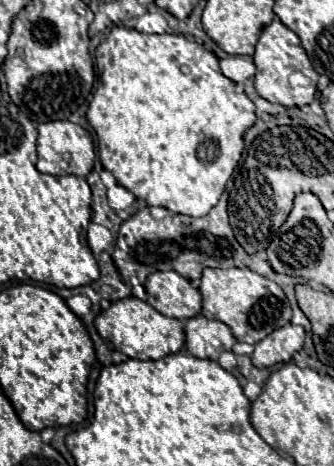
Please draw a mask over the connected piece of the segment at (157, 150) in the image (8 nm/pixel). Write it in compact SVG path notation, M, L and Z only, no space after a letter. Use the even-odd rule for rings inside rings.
M113 28L111 34L97 46L95 50L97 68L99 68L99 86L93 94L93 102L87 110L87 122L95 128L99 138L99 158L105 170L109 170L121 186L125 186L135 198L145 200L147 206L161 206L175 214L185 216L205 216L221 198L225 184L228 183L243 154L243 136L255 124L255 106L247 98L247 94L239 92L239 86L223 76L219 68L219 60L215 54L199 46L197 42L181 36L181 34L141 34L133 28Z

